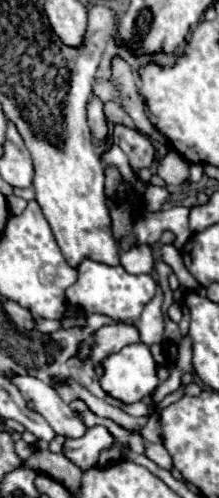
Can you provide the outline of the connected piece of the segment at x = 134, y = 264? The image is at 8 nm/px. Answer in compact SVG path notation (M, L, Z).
M135 244L127 252L123 252L121 262L129 274L151 274L155 266L152 251L148 245Z

